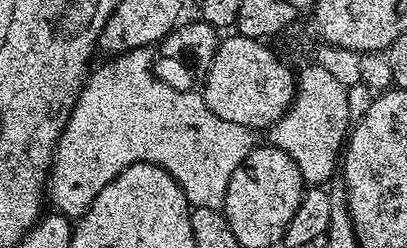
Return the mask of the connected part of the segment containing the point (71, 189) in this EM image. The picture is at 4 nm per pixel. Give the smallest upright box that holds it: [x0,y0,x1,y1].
[46,47,253,221]

